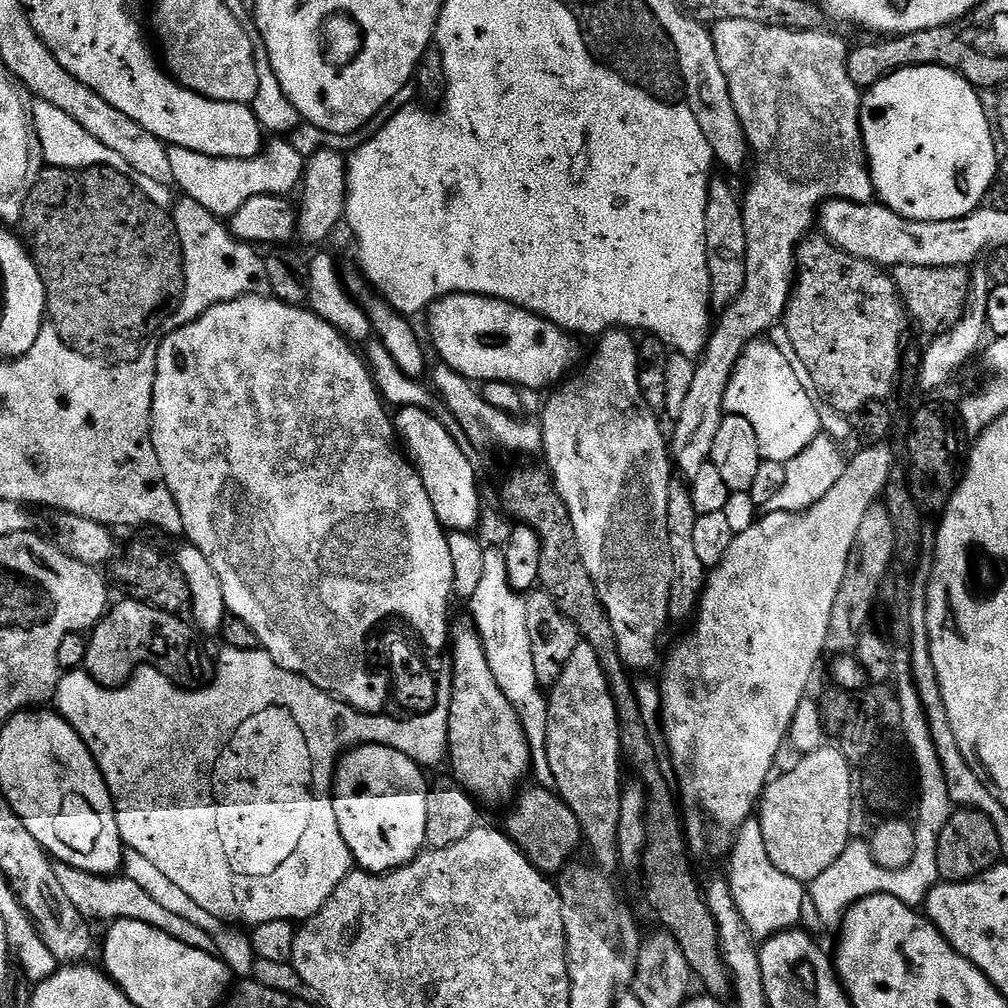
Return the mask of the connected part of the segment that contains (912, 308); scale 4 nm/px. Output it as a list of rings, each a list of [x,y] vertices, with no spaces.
[[[896,265],[890,272],[896,292],[904,303],[904,310],[909,321],[916,324],[924,332],[929,332],[929,337],[935,338],[941,332],[948,332],[964,316],[968,305],[968,291],[972,289],[972,278],[967,267],[963,268],[935,268],[934,266],[902,266]]]

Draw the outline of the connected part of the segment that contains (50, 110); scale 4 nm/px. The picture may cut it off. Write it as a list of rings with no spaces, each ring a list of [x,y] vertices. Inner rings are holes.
[[[33,99],[30,104],[30,115],[32,128],[36,131],[38,152],[45,165],[54,168],[109,168],[118,174],[130,177],[133,186],[143,196],[150,198],[150,202],[154,202],[154,206],[165,210],[171,209],[174,195],[172,196],[173,189],[169,185],[153,182],[151,178],[146,178],[146,174],[133,172],[130,162],[126,162],[126,158],[122,158],[122,154],[110,150],[110,146],[102,146],[102,142],[98,142],[98,138],[94,138],[94,134],[82,130],[82,126],[78,126],[78,122],[74,122],[74,118],[70,118],[70,114],[62,114],[62,110],[58,110],[58,106],[50,106],[50,102],[45,100]]]

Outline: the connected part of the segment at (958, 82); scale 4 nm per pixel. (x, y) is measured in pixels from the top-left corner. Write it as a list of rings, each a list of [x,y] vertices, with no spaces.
[[[922,66],[921,68],[903,68],[894,74],[890,74],[882,82],[867,89],[860,101],[860,129],[864,135],[864,149],[868,155],[868,169],[872,171],[872,187],[879,203],[885,204],[890,210],[894,210],[905,220],[921,220],[922,222],[946,222],[968,216],[985,203],[986,197],[992,191],[992,184],[996,180],[996,156],[997,137],[994,135],[994,124],[984,113],[984,104],[980,101],[981,93],[971,84],[966,82],[957,72],[951,72],[938,66]]]

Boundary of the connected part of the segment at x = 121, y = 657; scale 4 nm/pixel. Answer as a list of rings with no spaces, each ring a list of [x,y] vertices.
[[[124,598],[121,604],[113,603],[91,629],[83,671],[95,684],[114,689],[123,688],[137,668],[153,668],[177,688],[199,689],[209,679],[210,664],[204,661],[204,652],[196,641],[193,625],[185,620],[131,598]]]

